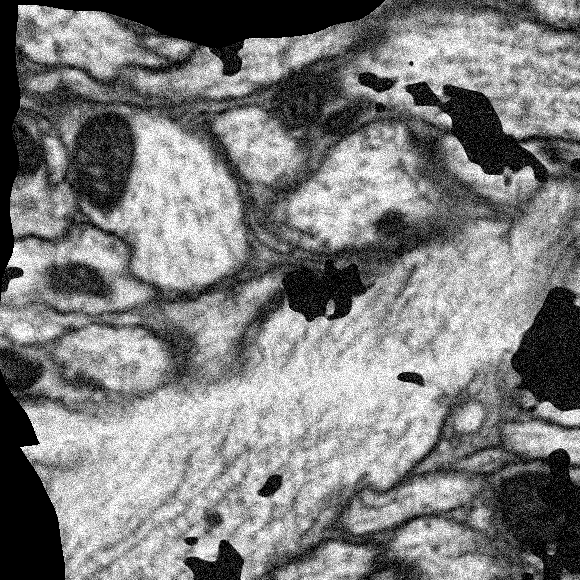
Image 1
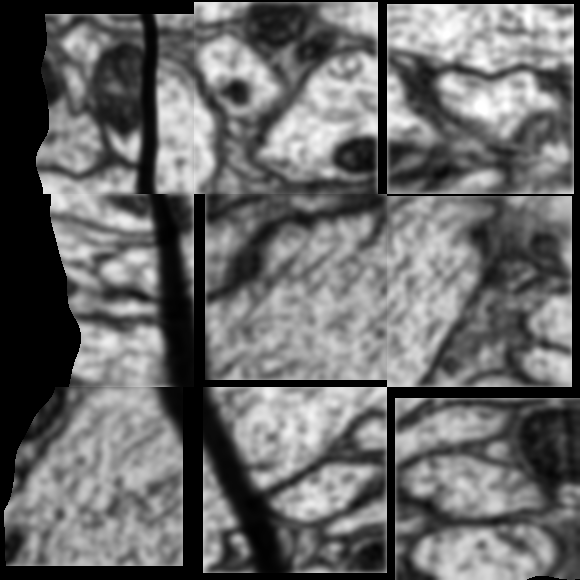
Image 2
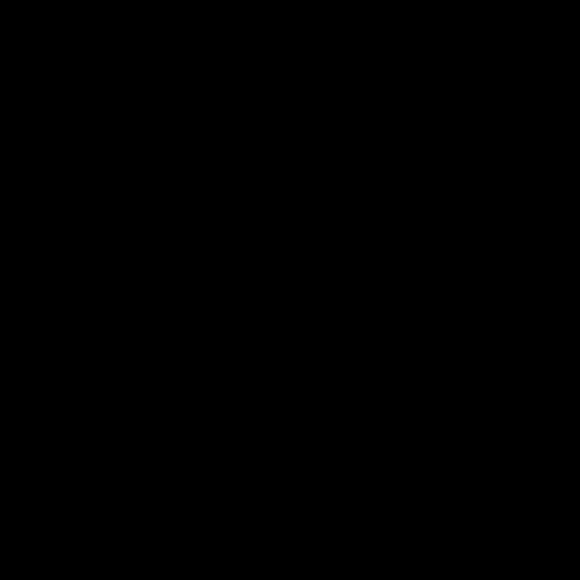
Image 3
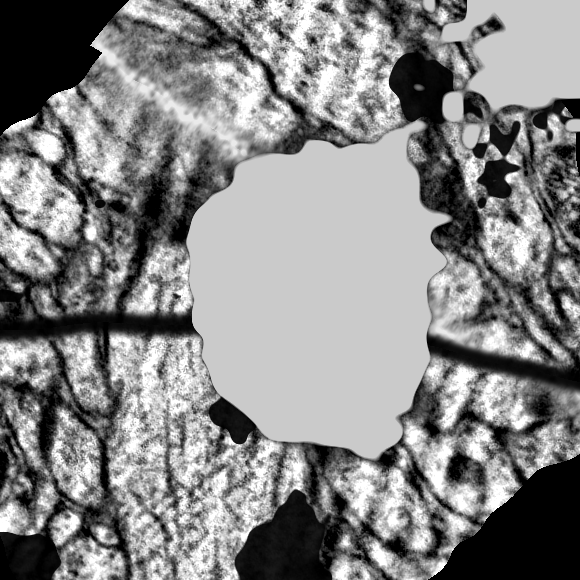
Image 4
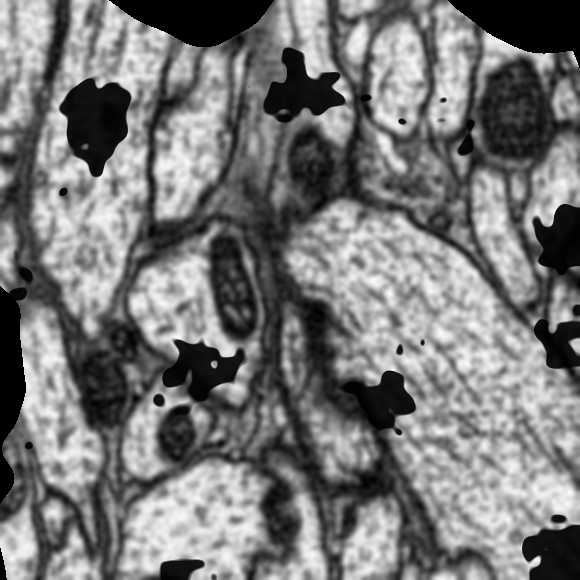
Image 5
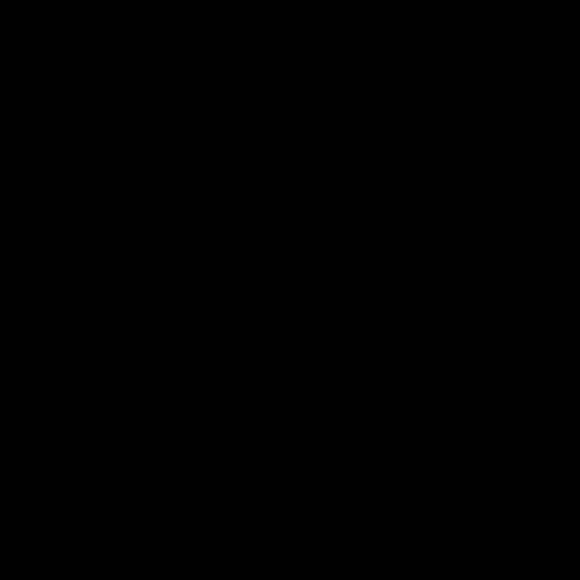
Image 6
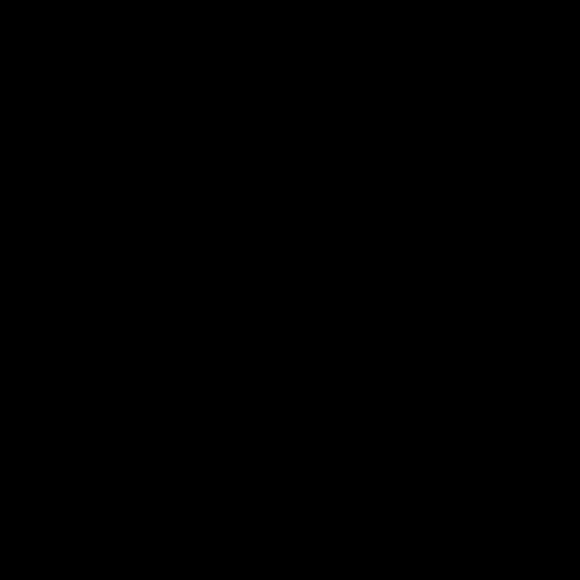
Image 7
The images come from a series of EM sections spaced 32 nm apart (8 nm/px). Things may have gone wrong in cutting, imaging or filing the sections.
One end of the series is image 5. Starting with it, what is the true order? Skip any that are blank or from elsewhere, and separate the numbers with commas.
5, 4, 2, 1

